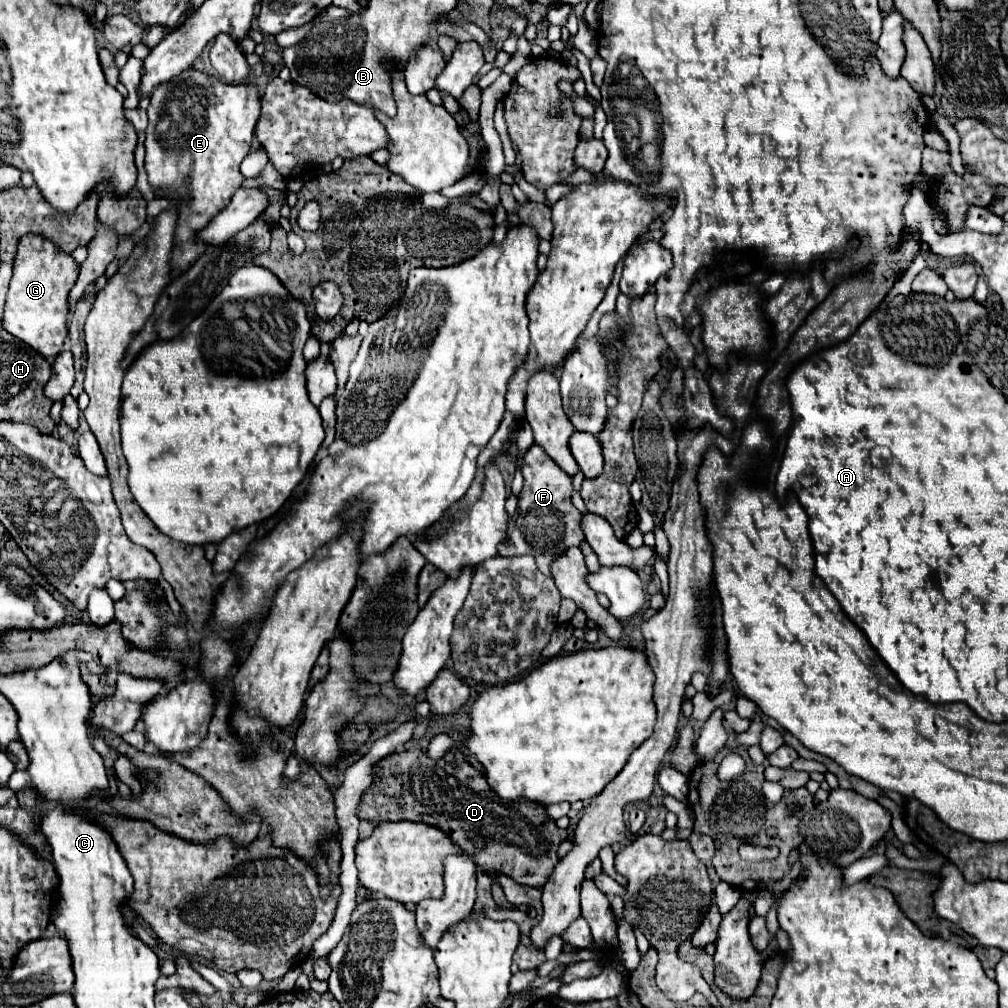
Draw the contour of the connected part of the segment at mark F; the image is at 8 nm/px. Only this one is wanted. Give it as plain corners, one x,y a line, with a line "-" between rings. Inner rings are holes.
531,445
525,453
525,465
523,465
523,491
519,493
519,505
517,513
509,521
509,539
507,547
499,551
503,557
515,557
515,555
531,555
537,561
537,567
543,575
551,577
551,563
559,559
569,547
579,547
581,541
585,541
585,533
581,527
583,513
575,509
571,503
573,483
571,477
561,471
555,461
549,459
549,455
539,447

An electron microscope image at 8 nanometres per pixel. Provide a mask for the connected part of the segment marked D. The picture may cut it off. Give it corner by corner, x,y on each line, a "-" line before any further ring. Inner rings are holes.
413,747
411,751
391,753
381,759
375,773
383,775
383,779
375,779
363,793
359,819
419,821
443,829
457,847
471,855
477,869
493,879
493,895
501,907
509,907
497,881
501,875
507,875
517,883
543,887
559,863
553,839
565,839
567,831
555,825
555,819
547,815
545,805
499,799
487,787
481,773
463,759
459,759
457,765
449,765
443,757
429,759
421,747
-
469,835
477,835
483,841
483,847
475,847

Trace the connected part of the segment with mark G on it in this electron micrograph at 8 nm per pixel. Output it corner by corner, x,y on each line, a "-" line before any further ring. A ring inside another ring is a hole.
25,235
19,241
13,263
13,277
5,303
3,329
23,339
45,359
53,361
67,339
69,291
75,285
77,273
79,265
71,255
59,251
51,241
43,239
41,235

